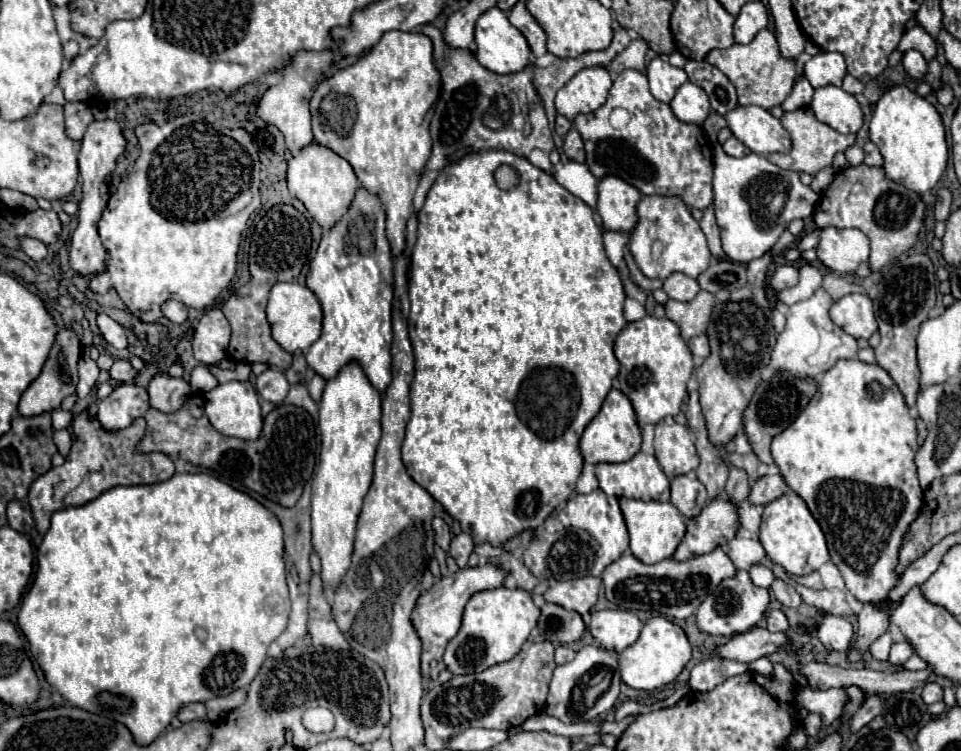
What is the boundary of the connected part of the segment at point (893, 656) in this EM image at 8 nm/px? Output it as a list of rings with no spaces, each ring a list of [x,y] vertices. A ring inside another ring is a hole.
[[[895,641],[891,645],[891,653],[889,653],[889,663],[901,667],[903,661],[909,659],[909,655],[913,653],[913,647],[907,643],[907,641]]]

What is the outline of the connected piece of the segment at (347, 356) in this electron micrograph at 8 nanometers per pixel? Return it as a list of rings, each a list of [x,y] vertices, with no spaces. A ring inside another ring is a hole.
[[[359,189],[355,199],[353,199],[353,205],[349,209],[349,213],[327,233],[323,233],[323,239],[319,243],[319,249],[309,265],[309,273],[307,273],[307,287],[315,293],[315,297],[319,299],[321,303],[321,309],[323,309],[323,331],[321,331],[321,337],[305,351],[305,359],[307,359],[307,365],[317,373],[321,375],[325,381],[333,379],[345,365],[349,363],[359,363],[365,377],[369,379],[369,383],[379,391],[379,393],[385,393],[385,389],[389,387],[391,383],[391,353],[389,353],[389,347],[391,347],[391,341],[393,341],[393,331],[391,331],[391,305],[393,305],[393,257],[391,257],[391,247],[389,247],[389,241],[385,237],[385,211],[381,207],[381,201],[371,195],[369,191],[365,189]]]

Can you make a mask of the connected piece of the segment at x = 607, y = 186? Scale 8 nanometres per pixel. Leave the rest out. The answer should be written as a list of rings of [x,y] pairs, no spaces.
[[[605,177],[599,183],[597,213],[605,231],[629,235],[637,223],[637,203],[641,193],[619,177]]]

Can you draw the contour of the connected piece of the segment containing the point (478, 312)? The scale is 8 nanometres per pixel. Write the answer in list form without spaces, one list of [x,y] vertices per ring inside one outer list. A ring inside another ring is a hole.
[[[495,149],[483,153],[467,153],[457,163],[447,165],[431,185],[425,205],[419,211],[417,219],[419,227],[409,275],[409,301],[411,301],[409,339],[415,355],[415,377],[411,383],[411,421],[407,423],[407,435],[401,447],[403,463],[411,479],[419,483],[423,489],[427,489],[445,507],[445,511],[461,523],[461,529],[473,537],[475,545],[489,541],[491,545],[501,547],[513,535],[537,529],[575,491],[575,483],[583,467],[583,457],[579,453],[581,433],[587,427],[587,423],[599,413],[611,389],[611,381],[619,373],[619,361],[613,355],[613,343],[619,331],[627,325],[623,317],[625,303],[623,283],[619,271],[611,267],[605,255],[601,229],[593,219],[593,209],[579,197],[569,193],[563,185],[559,185],[551,173],[533,167],[525,157],[509,151]],[[501,165],[511,165],[519,175],[519,183],[509,191],[499,189],[495,183],[495,171]],[[531,489],[537,489],[537,511],[533,517],[529,517],[525,511],[519,511],[521,493]]]

